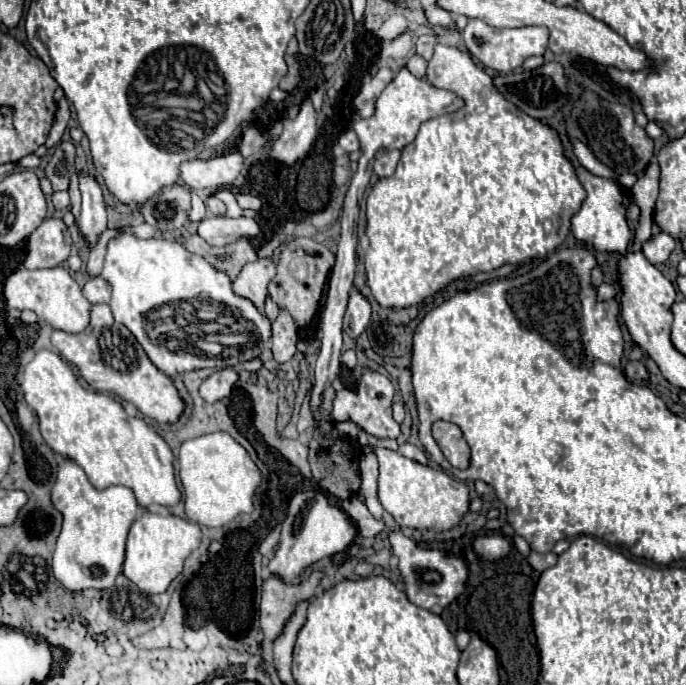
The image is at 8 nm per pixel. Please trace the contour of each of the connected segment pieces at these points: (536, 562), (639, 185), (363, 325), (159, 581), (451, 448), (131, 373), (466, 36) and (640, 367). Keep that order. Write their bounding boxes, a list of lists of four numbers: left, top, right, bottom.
[[527,551,557,571],[631,163,659,253],[343,289,371,339],[123,511,201,595],[433,421,469,469],[51,303,183,423],[463,19,549,73],[625,361,649,383]]

